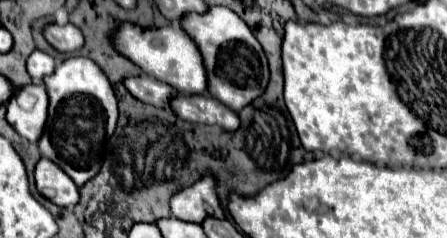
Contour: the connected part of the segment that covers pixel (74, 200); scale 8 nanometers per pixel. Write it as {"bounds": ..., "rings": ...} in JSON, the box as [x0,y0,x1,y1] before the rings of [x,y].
{"bounds":[34,158,80,208],"rings":[[[40,158],[34,170],[34,178],[36,178],[38,192],[50,202],[54,202],[56,206],[72,208],[78,204],[80,196],[76,184],[54,162]]]}

